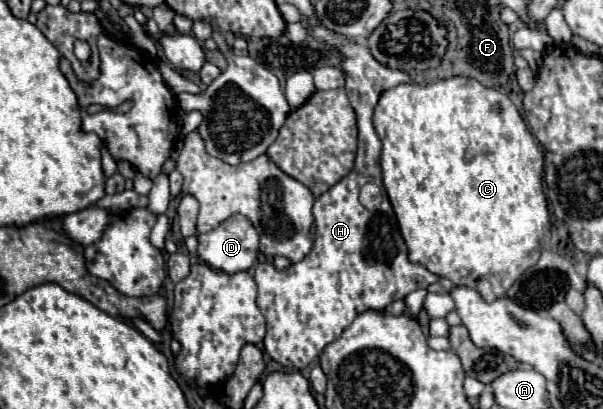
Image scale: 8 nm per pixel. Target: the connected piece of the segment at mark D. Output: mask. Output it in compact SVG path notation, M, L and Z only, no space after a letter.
M228 218L218 230L198 234L198 256L226 274L244 272L258 258L258 234L246 218Z

